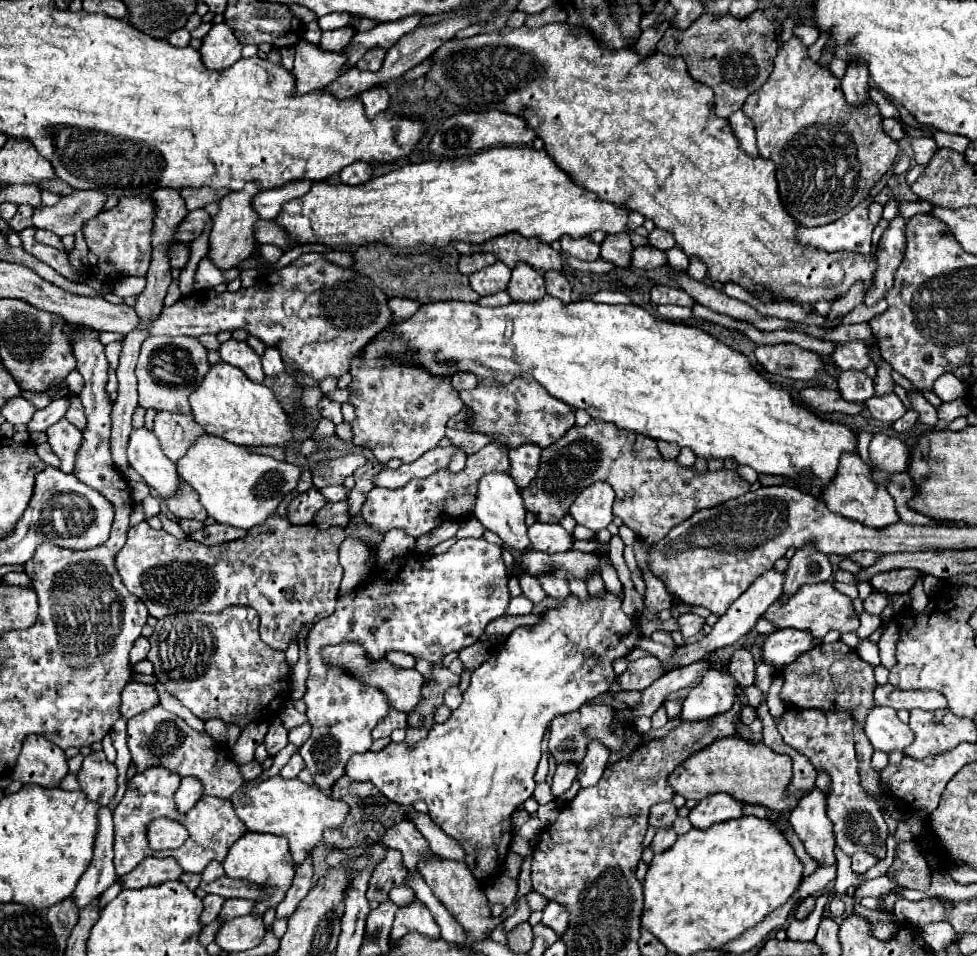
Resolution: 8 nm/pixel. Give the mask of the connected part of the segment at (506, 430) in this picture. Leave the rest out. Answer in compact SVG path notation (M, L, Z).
M529 374L515 376L509 384L497 384L495 380L479 382L471 390L459 392L461 400L469 410L469 426L475 432L493 436L491 442L501 444L507 450L519 448L523 444L535 444L547 448L565 436L569 428L575 426L575 412L571 406L553 398L543 386L539 386Z

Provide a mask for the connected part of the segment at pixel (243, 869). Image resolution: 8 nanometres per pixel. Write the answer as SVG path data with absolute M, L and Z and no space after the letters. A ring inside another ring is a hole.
M247 832L243 838L239 838L239 842L235 842L235 846L231 846L225 862L223 862L225 874L229 878L237 878L237 880L247 880L251 884L257 884L265 890L263 900L255 902L253 908L253 916L263 916L267 910L275 910L279 906L279 902L283 902L291 880L295 876L295 862L289 854L289 846L287 846L287 838L283 836L275 836L275 834L255 834L255 832Z

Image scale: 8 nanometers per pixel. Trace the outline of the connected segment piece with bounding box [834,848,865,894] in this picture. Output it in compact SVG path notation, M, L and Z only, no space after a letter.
M835 848L835 858L837 858L837 876L834 885L835 893L845 894L849 886L859 888L865 882L865 878L863 876L857 876L851 870L851 858L841 848Z

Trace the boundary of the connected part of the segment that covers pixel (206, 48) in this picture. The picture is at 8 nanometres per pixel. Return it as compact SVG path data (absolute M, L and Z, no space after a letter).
M213 24L203 38L201 60L209 70L223 70L241 58L241 42L227 24Z

